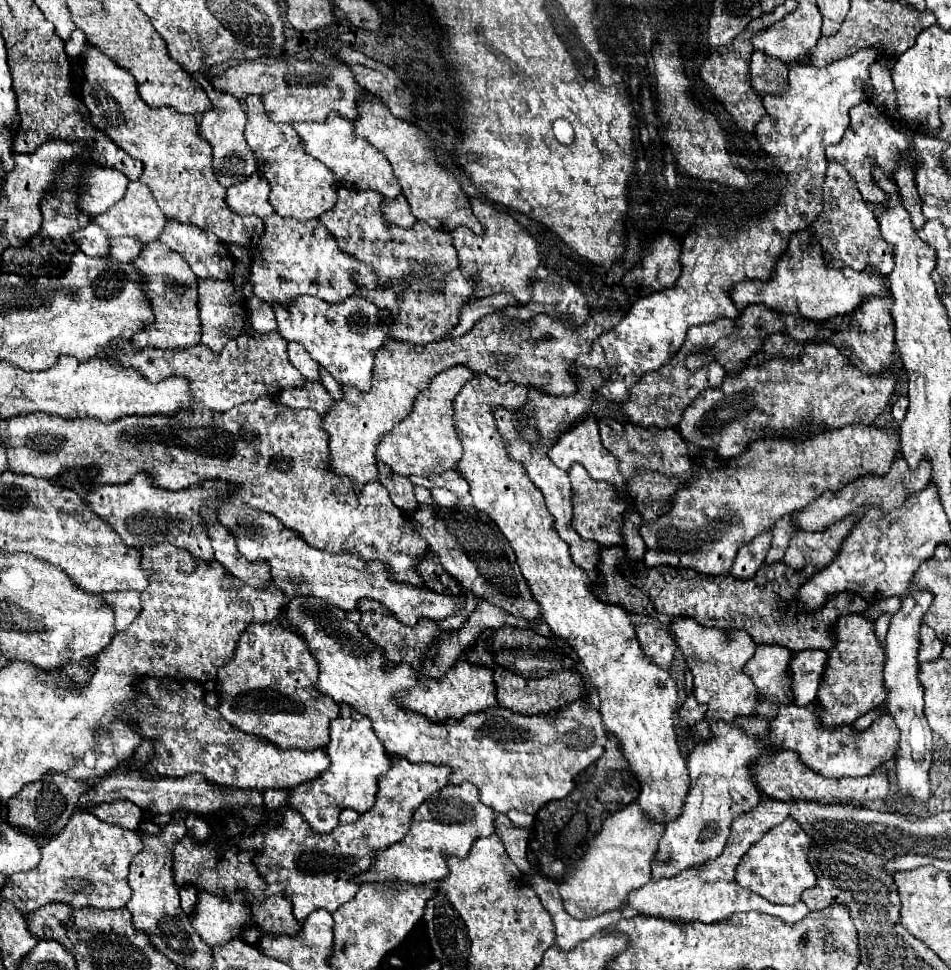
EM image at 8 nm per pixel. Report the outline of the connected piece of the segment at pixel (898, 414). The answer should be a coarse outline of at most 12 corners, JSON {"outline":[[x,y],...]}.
{"outline":[[899,397],[891,415],[897,423],[905,419],[907,413],[907,397]]}

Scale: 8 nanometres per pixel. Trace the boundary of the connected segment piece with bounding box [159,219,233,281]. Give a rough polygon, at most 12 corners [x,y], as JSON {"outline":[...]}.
{"outline":[[169,221],[159,237],[199,279],[231,279],[233,255],[213,233]]}

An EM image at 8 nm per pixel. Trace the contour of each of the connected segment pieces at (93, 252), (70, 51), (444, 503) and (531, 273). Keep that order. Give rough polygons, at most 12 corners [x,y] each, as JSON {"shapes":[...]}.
{"shapes":[[[93,221],[73,233],[89,257],[107,253],[107,235]],[[75,29],[65,41],[69,59],[77,59],[87,43],[85,33]],[[445,488],[431,493],[441,508],[455,510],[459,498]],[[471,201],[485,233],[452,231],[475,291],[529,303],[539,253],[507,213]]]}

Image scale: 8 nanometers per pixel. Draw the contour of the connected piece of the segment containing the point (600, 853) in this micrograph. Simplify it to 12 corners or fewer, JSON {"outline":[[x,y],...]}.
{"outline":[[609,815],[559,883],[565,911],[627,907],[651,879],[663,825]]}

